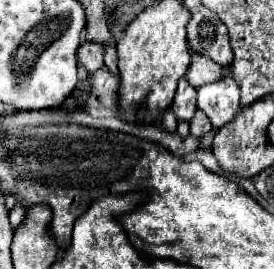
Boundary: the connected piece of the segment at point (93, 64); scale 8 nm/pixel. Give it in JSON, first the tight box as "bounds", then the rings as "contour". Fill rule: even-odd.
{"bounds":[78,41,104,73],"contour":[[[84,41],[78,49],[78,63],[88,71],[94,73],[104,67],[104,43],[94,43],[94,41]]]}

